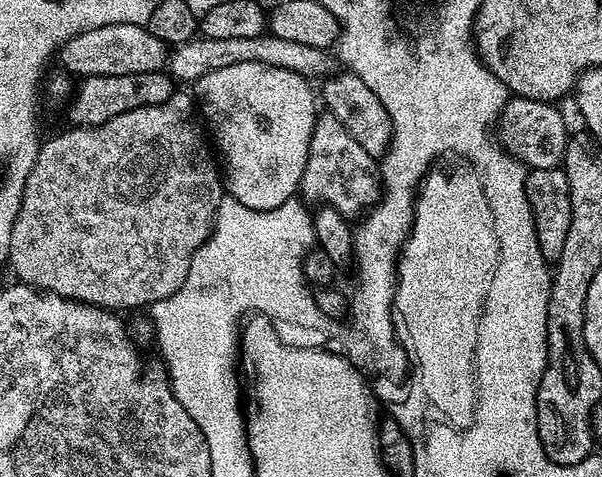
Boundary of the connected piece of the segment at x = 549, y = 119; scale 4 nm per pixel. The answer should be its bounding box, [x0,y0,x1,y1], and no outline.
[495,97,571,170]

